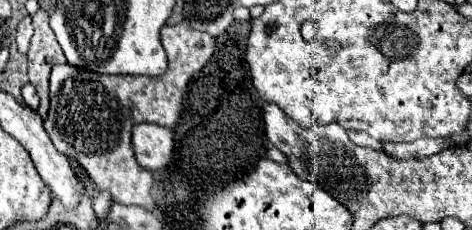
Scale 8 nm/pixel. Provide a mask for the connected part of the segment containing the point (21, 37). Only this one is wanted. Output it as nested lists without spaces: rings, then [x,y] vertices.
[[[30,16],[22,18],[18,24],[18,32],[16,32],[16,44],[18,44],[18,52],[26,54],[28,46],[30,46],[30,38],[32,38],[32,24],[30,24]]]

